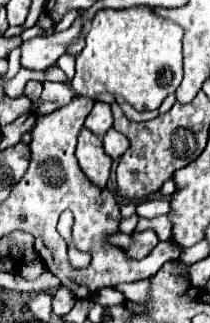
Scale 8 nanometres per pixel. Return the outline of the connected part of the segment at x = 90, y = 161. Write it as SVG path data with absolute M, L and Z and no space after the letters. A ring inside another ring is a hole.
M82 127L80 135L78 135L78 145L76 145L76 159L80 169L84 171L84 175L96 183L100 189L106 187L108 177L110 177L110 167L112 167L112 159L106 155L106 151L102 149L102 141L100 137L96 137L92 131L88 131L86 127Z

